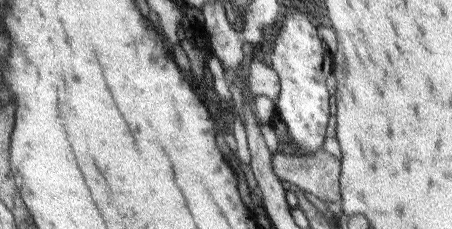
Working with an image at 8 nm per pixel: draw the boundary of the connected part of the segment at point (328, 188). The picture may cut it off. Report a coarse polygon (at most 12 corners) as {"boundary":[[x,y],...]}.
{"boundary":[[321,148],[277,153],[278,178],[321,201],[341,203],[341,162]]}

